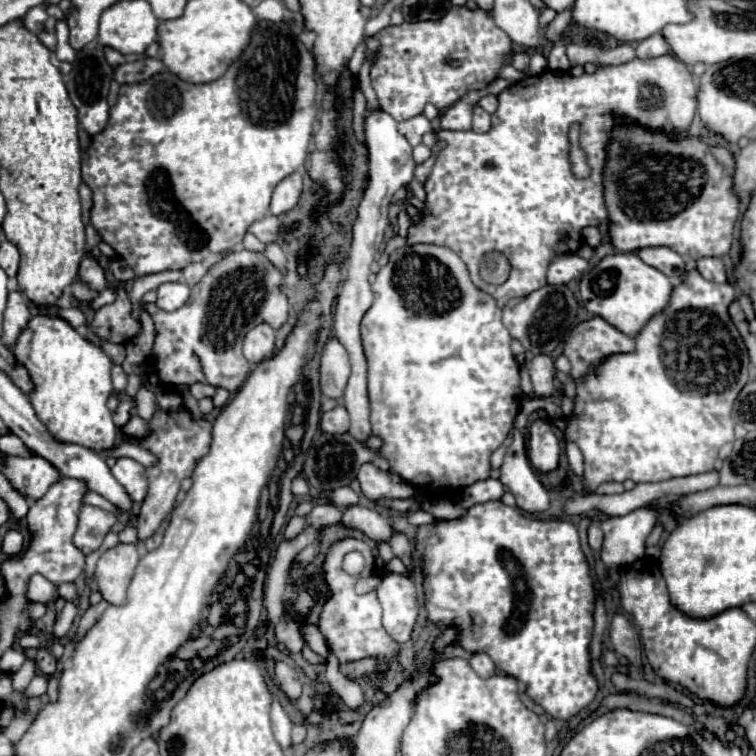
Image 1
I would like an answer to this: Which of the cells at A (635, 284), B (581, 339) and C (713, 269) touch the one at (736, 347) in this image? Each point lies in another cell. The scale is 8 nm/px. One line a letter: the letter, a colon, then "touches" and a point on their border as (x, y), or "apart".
A: touches (657, 312)
B: touches (608, 355)
C: touches (707, 278)

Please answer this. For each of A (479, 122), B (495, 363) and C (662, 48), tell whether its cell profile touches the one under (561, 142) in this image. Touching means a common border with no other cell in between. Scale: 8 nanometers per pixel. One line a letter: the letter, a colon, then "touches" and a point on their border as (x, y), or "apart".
A: touches (487, 130)
B: touches (464, 264)
C: touches (651, 56)

